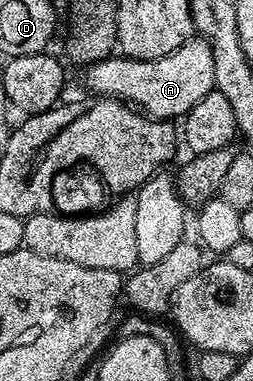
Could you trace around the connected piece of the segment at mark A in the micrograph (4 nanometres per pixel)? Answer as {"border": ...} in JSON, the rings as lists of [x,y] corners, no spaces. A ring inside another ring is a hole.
{"border":[[[193,35],[178,51],[162,55],[162,59],[134,59],[113,55],[104,61],[96,61],[83,70],[84,85],[89,94],[116,97],[126,101],[139,112],[157,119],[183,119],[189,111],[216,87],[214,83],[214,51],[210,43],[199,35]]]}

